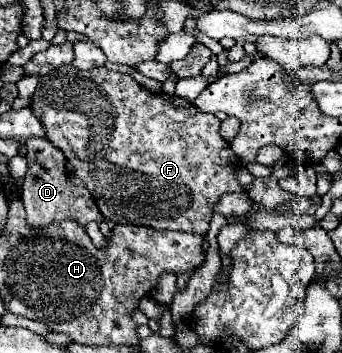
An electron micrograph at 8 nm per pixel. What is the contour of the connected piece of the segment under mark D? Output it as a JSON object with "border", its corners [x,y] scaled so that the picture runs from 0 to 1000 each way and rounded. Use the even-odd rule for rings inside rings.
{"border":[[[105,388],[88,394],[76,416],[82,416],[76,433],[82,484],[64,518],[64,575],[76,586],[76,620],[94,649],[164,626],[222,626],[240,643],[251,643],[263,626],[281,632],[304,626],[275,558],[257,547],[240,507],[222,501],[211,467],[193,456],[181,428],[152,416],[135,394]]]}

